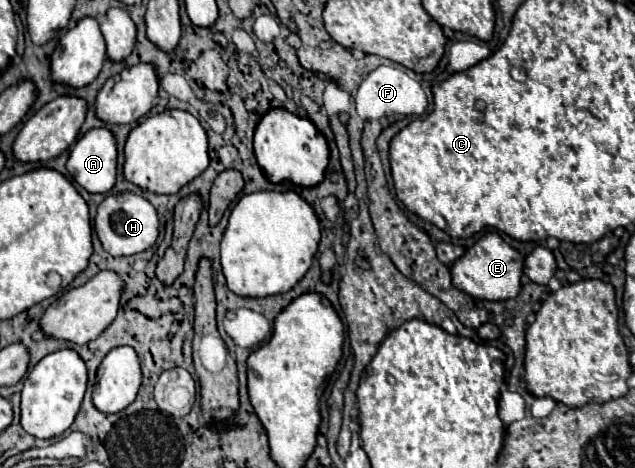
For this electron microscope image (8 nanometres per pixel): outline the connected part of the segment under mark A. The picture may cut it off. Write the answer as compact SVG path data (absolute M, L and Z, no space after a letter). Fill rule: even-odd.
M92 128L72 146L66 168L88 192L108 194L116 184L116 164L118 146L114 132Z

